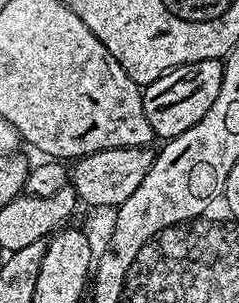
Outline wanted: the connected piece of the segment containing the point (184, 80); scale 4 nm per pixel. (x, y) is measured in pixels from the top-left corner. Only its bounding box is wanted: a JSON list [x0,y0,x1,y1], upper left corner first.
[142,58,223,140]

